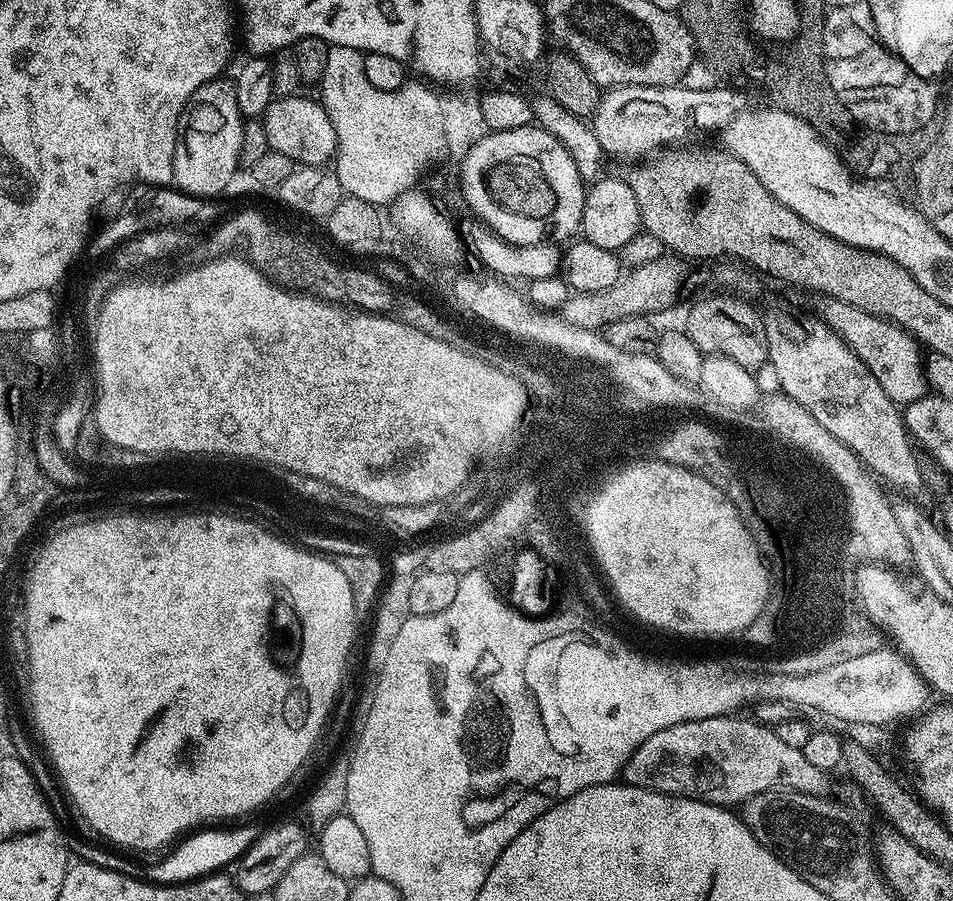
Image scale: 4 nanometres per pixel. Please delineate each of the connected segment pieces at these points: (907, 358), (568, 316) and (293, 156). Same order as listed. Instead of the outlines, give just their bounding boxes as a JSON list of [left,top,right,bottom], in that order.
[[822,299,930,406],[562,258,682,325],[262,94,336,166]]

